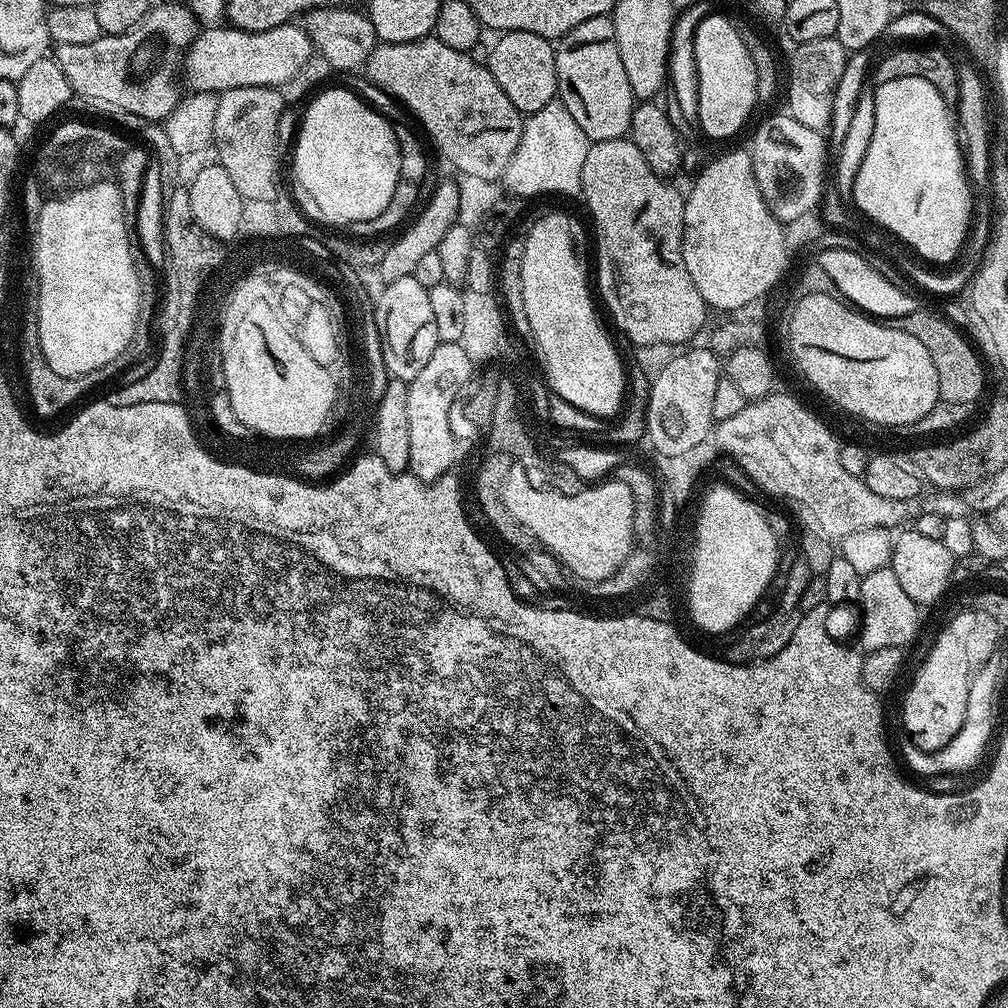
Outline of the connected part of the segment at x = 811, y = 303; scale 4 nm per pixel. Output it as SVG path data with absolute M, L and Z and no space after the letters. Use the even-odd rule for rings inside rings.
M810 294L800 296L797 301L792 321L788 324L788 344L792 347L792 356L801 374L842 411L861 416L872 424L885 424L888 428L904 430L909 424L918 422L918 418L930 414L930 410L940 403L938 370L934 370L934 361L918 338L895 326L888 325L887 328L884 325L887 323L849 306L836 296Z

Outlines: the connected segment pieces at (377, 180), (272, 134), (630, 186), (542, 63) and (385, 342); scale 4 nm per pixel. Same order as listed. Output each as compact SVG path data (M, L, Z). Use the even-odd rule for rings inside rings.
M328 88L313 98L300 124L292 168L326 223L368 224L386 210L394 186L398 186L399 161L393 121L363 104L354 93Z
M242 86L219 93L218 110L214 114L212 144L215 159L230 174L238 194L272 196L272 180L282 180L280 152L276 149L276 131L284 112L283 91L262 86Z
M621 138L618 140L598 140L595 141L589 147L588 153L586 154L586 163L582 166L582 182L580 183L580 190L582 193L582 201L584 200L584 204L588 207L588 212L592 215L592 224L596 227L596 256L600 259L600 292L604 295L604 304L608 307L610 313L616 320L620 320L621 328L624 330L625 334L628 335L627 343L632 346L637 346L636 344L641 344L644 348L652 348L655 349L662 343L670 343L675 344L677 346L687 345L689 342L687 340L692 340L696 335L700 332L700 327L704 324L704 319L710 315L710 309L707 304L705 304L704 299L702 298L702 294L698 294L698 286L694 286L694 278L690 278L690 270L686 270L686 262L682 258L682 234L684 233L684 202L685 197L682 195L682 192L679 192L678 189L672 185L672 182L669 182L665 177L657 176L654 170L650 170L650 166L646 162L646 158L642 158L642 150L638 150L638 146L634 146L634 142L631 138Z
M505 32L488 50L486 67L494 74L494 82L502 86L502 94L514 102L522 114L542 110L556 94L556 50L553 41L529 32Z
M413 276L398 278L383 285L383 292L374 300L374 311L376 314L375 331L380 337L380 350L384 355L385 366L388 375L394 380L413 380L418 378L418 370L430 362L430 354L442 341L438 338L438 326L434 323L434 314L430 306L430 294L427 288L423 288Z

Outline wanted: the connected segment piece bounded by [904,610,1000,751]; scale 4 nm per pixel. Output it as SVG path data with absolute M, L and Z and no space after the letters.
M961 610L944 629L936 636L924 665L916 672L908 693L904 696L904 728L907 739L912 740L922 751L938 751L955 738L962 729L963 719L966 718L967 695L970 691L971 679L982 665L987 662L992 652L997 651L1000 644L997 635L999 628L991 618L976 614L973 610Z

